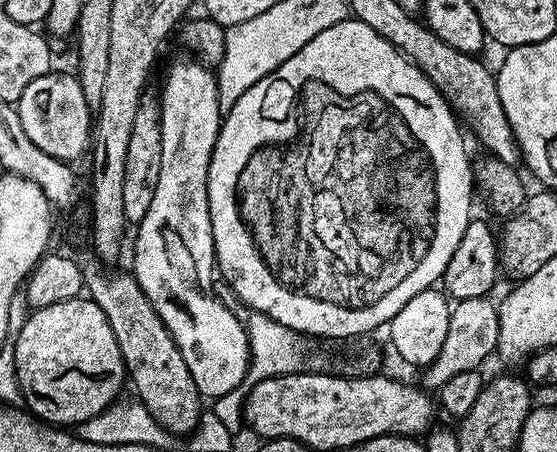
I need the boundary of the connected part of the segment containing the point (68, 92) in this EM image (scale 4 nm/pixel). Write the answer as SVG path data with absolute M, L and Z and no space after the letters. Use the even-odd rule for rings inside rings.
M52 72L33 80L33 84L29 84L29 88L25 88L25 92L21 92L17 109L21 128L25 128L25 136L29 136L29 140L33 140L33 144L37 144L37 148L41 148L41 152L49 152L49 156L60 158L68 164L74 163L74 158L79 158L82 154L84 157L88 153L93 129L93 112L85 100L85 94L81 92L81 84L74 73Z

